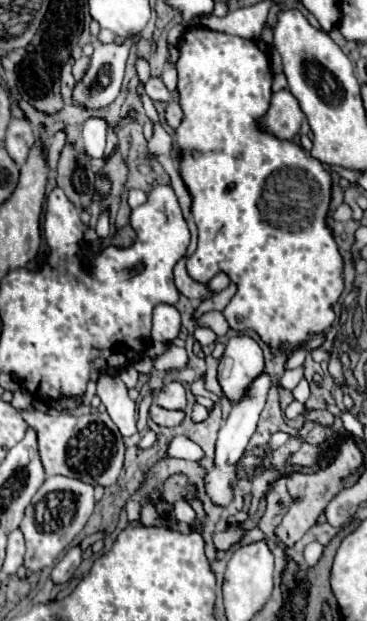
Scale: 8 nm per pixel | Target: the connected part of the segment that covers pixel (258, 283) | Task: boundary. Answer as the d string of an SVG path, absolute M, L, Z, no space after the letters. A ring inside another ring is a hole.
M193 25L191 29L187 27L179 39L177 45L181 57L177 59L177 89L181 93L181 107L183 107L183 123L177 127L177 135L175 135L175 145L181 151L181 163L179 163L179 171L181 177L193 197L193 205L191 205L191 213L193 213L193 221L199 227L199 243L195 253L187 259L187 273L193 281L197 283L209 283L211 277L217 271L225 271L229 275L229 279L233 283L237 283L236 294L223 310L225 319L229 321L229 327L233 327L235 331L257 331L259 337L273 349L273 353L279 353L281 349L291 351L299 345L305 343L305 339L311 333L323 333L335 319L337 315L333 313L331 305L339 301L341 291L343 291L343 277L341 277L341 267L343 267L343 259L337 251L337 245L331 237L331 229L327 227L327 211L329 211L329 195L331 195L331 173L325 169L325 165L313 157L309 157L303 147L291 143L291 141L279 141L263 131L259 131L257 127L257 119L265 115L265 111L269 109L269 99L271 99L271 83L273 83L273 75L271 75L271 67L269 67L269 59L265 53L259 51L255 41L237 37L237 35L227 35L227 33L219 33L219 31L211 31L207 27L201 25ZM267 219L285 219L285 227L277 227Z

